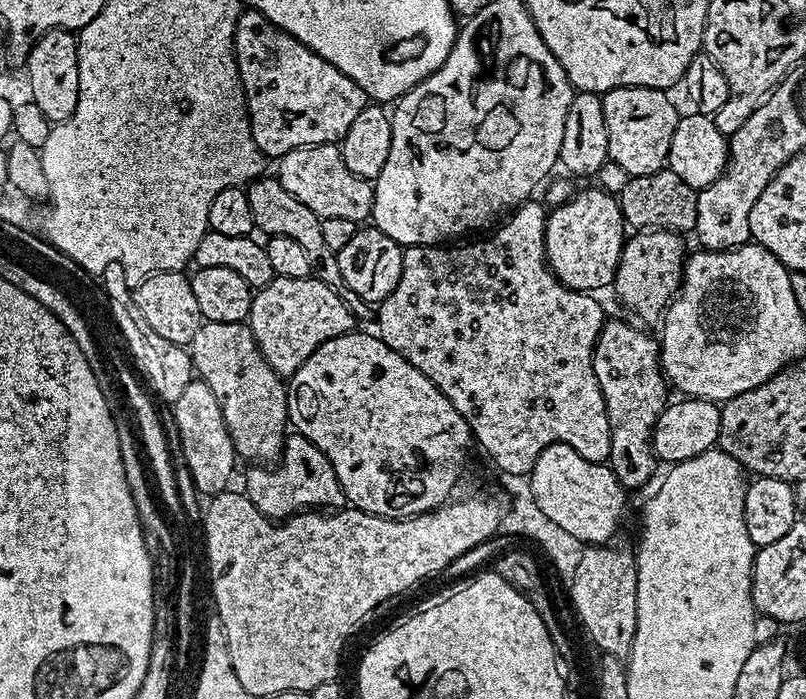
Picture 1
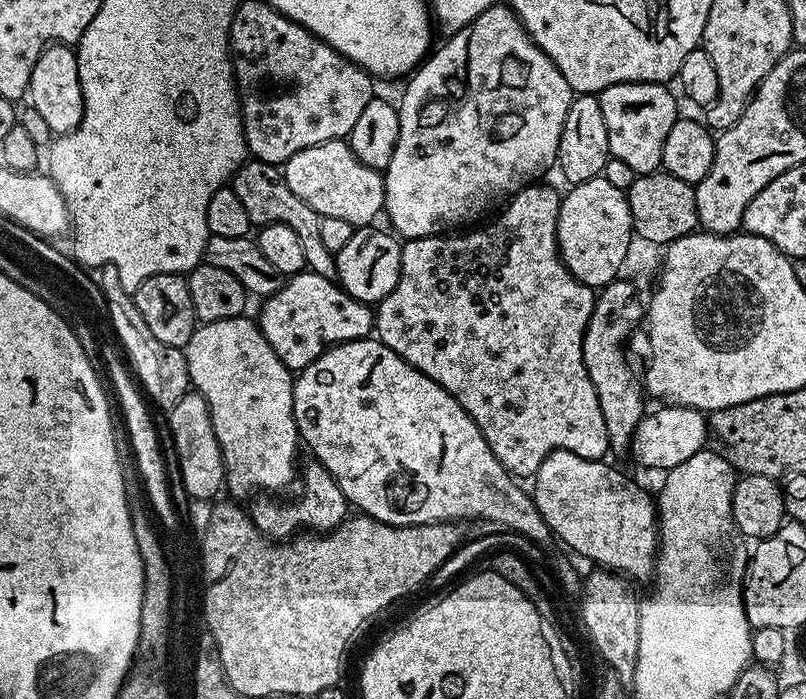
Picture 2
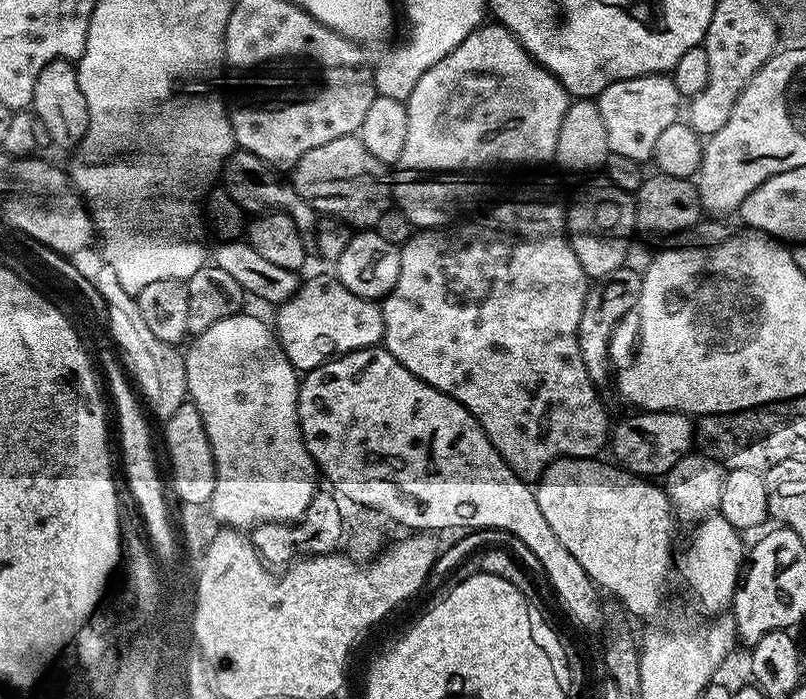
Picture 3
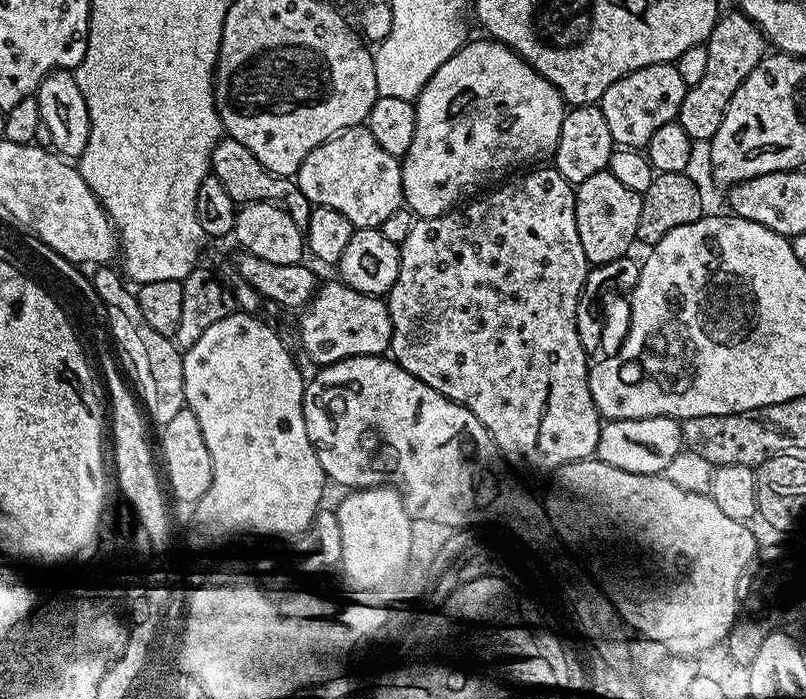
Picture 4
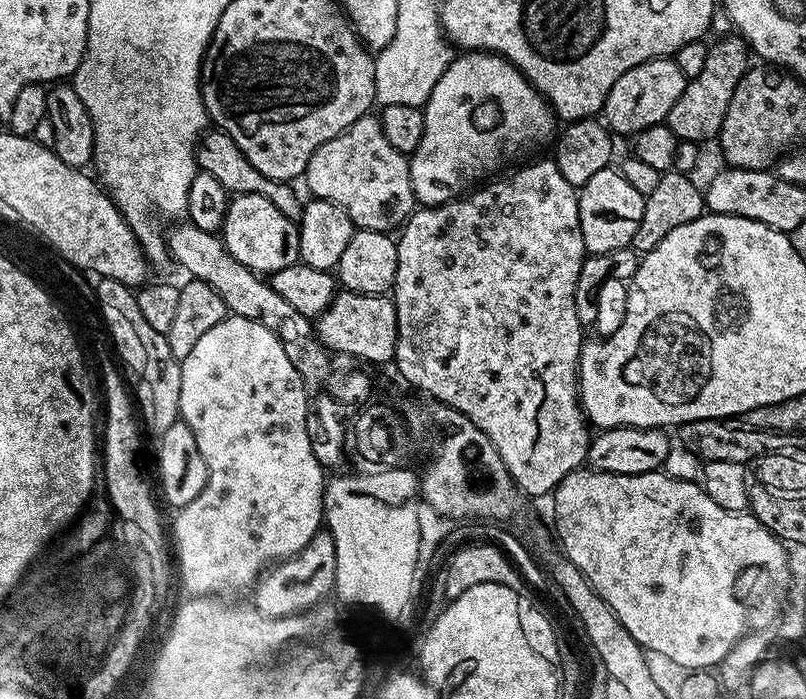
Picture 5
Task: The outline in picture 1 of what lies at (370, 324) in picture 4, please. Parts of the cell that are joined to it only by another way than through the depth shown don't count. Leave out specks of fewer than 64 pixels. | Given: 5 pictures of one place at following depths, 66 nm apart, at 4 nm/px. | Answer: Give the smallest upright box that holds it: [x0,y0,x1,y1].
[246,275,354,378]

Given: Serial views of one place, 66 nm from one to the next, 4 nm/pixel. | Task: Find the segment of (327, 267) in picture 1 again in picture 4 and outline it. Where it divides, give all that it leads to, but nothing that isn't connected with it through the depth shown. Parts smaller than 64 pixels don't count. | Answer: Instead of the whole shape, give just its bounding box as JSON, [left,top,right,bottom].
[210,135,313,229]

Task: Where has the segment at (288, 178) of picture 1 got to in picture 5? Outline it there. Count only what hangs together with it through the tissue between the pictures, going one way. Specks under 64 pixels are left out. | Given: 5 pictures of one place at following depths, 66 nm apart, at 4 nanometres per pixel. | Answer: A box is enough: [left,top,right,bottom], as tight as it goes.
[302,114,418,233]

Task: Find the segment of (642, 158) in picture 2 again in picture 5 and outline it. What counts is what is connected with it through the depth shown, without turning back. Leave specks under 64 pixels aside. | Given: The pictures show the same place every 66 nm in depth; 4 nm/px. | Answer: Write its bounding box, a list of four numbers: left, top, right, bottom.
[602,58,686,138]

